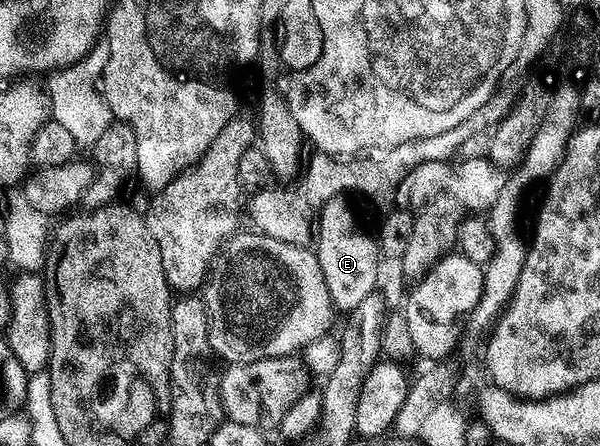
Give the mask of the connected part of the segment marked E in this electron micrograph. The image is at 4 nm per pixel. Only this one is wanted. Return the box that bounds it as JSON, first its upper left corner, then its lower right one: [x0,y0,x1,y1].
[316,195,380,311]

